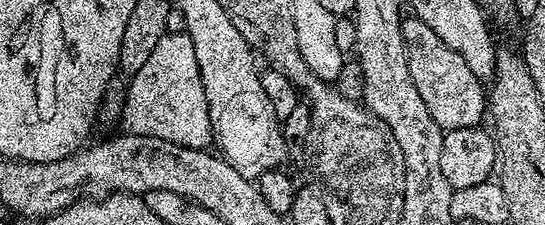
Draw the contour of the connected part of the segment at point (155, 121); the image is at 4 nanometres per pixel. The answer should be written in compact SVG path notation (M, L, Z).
M173 30L166 33L160 38L145 65L135 74L131 91L125 97L122 110L126 120L126 124L123 127L124 131L129 134L157 137L172 143L179 140L179 145L181 146L206 149L205 140L209 136L209 126L206 126L203 122L203 118L207 114L205 86L202 78L200 78L200 70L190 36L181 30L178 30L178 32Z

